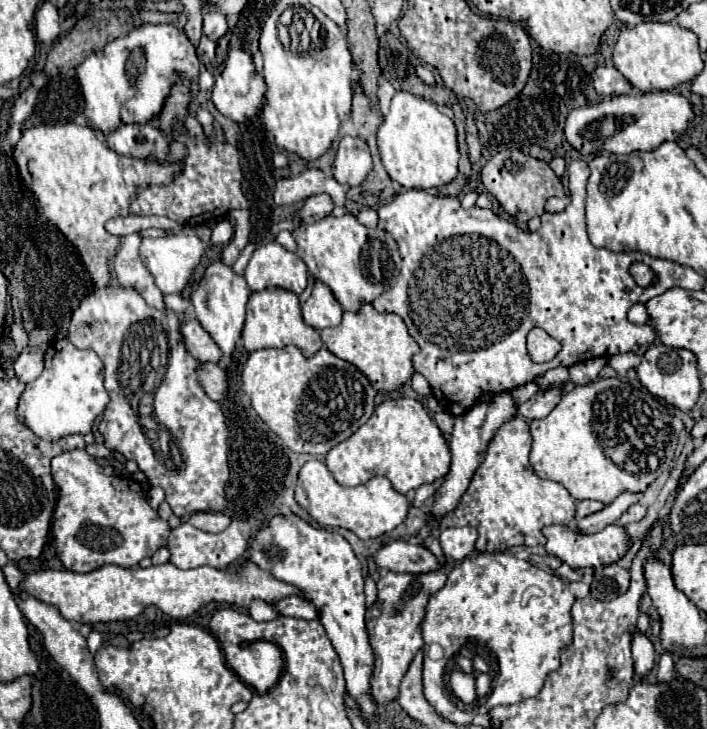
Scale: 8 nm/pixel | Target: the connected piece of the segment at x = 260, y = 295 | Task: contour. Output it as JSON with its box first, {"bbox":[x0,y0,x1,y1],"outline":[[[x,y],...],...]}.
{"bbox":[241,287,323,355],"outline":[[[267,287],[263,291],[251,293],[249,303],[247,303],[247,319],[245,319],[241,339],[249,353],[257,351],[257,349],[267,349],[267,347],[295,345],[305,355],[313,355],[317,349],[323,347],[323,341],[321,341],[317,329],[305,325],[305,321],[301,317],[297,295],[287,289],[281,289],[281,287]]]}

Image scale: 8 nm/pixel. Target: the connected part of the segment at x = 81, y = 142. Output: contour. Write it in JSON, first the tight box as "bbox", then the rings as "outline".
{"bbox":[13,123,187,285],"outline":[[[77,123],[67,125],[35,125],[23,131],[13,157],[23,181],[35,193],[45,217],[49,217],[61,233],[77,247],[89,277],[97,285],[109,283],[109,261],[119,241],[105,231],[105,221],[115,215],[129,215],[129,203],[141,187],[163,185],[181,169],[179,163],[187,155],[183,143],[175,143],[171,165],[151,165],[147,161],[119,155],[109,149],[91,127]]]}

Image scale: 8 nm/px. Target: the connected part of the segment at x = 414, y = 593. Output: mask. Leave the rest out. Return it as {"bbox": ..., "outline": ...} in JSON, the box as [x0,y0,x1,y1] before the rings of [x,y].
{"bbox":[365,565,447,703],"outline":[[[443,565],[429,573],[419,573],[419,575],[385,573],[379,579],[377,601],[365,615],[367,633],[371,637],[371,647],[375,651],[375,669],[373,669],[373,677],[371,677],[371,691],[379,703],[381,701],[387,703],[397,697],[399,683],[401,683],[405,671],[409,669],[411,659],[423,647],[423,637],[421,637],[419,625],[425,615],[427,599],[435,591],[439,591],[439,587],[443,587],[445,581],[447,581],[447,573],[445,573]]]}

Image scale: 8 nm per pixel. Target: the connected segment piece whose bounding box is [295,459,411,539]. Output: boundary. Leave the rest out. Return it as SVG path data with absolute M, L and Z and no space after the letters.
M311 459L299 471L295 487L295 501L321 525L321 527L343 527L353 531L359 539L373 539L393 531L407 517L411 507L407 495L395 491L387 477L373 477L357 487L343 487L335 481L329 467L323 461Z

